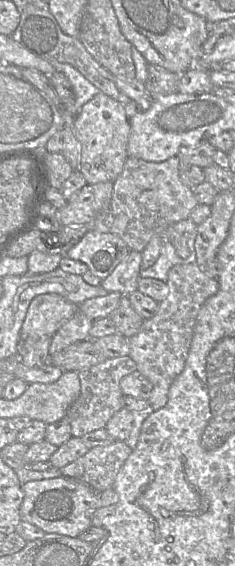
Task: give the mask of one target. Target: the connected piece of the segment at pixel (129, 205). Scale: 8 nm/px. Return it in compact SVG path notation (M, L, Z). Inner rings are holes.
M177 156L163 162L128 157L113 182L110 200L113 224L110 232L118 235L130 250L142 252L152 237L164 235L171 225L189 218L198 205L192 189L180 180L179 164Z

